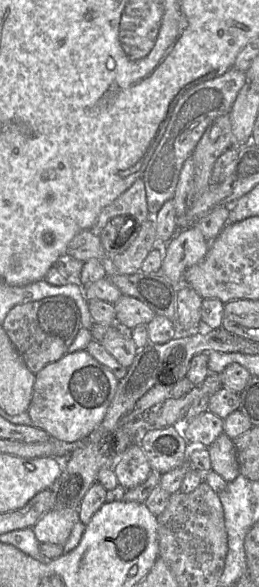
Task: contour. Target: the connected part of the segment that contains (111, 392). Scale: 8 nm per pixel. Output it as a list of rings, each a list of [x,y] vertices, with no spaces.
[[[86,350],[66,353],[35,375],[28,408],[32,426],[44,430],[54,441],[76,443],[87,437],[102,422],[115,395],[119,380]]]

